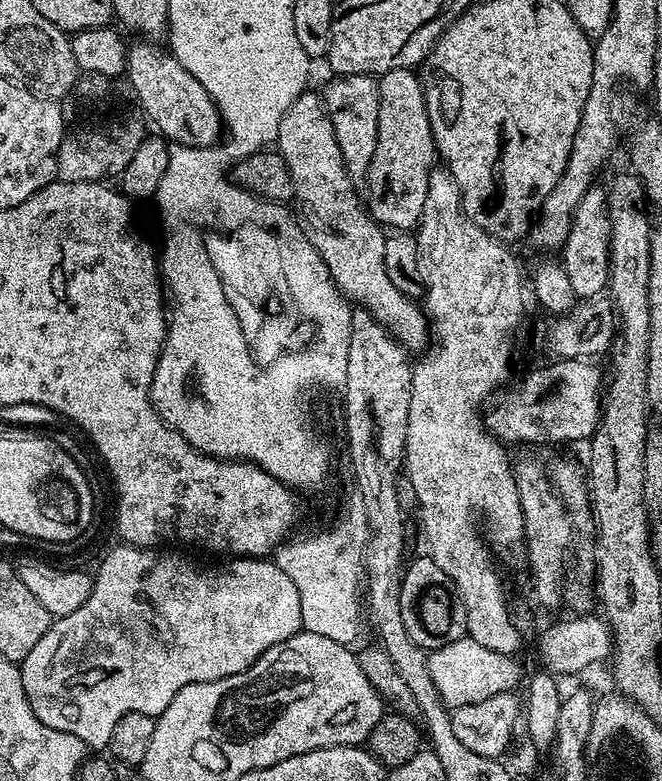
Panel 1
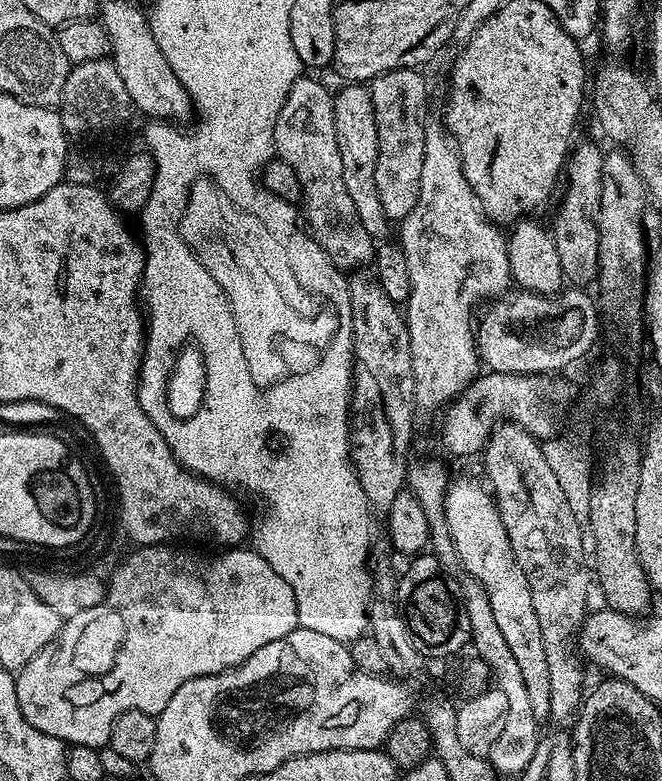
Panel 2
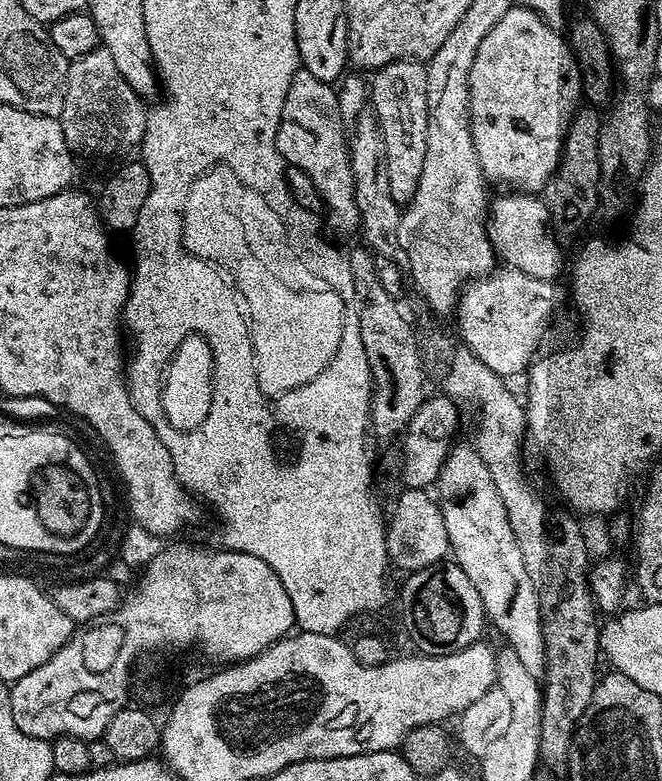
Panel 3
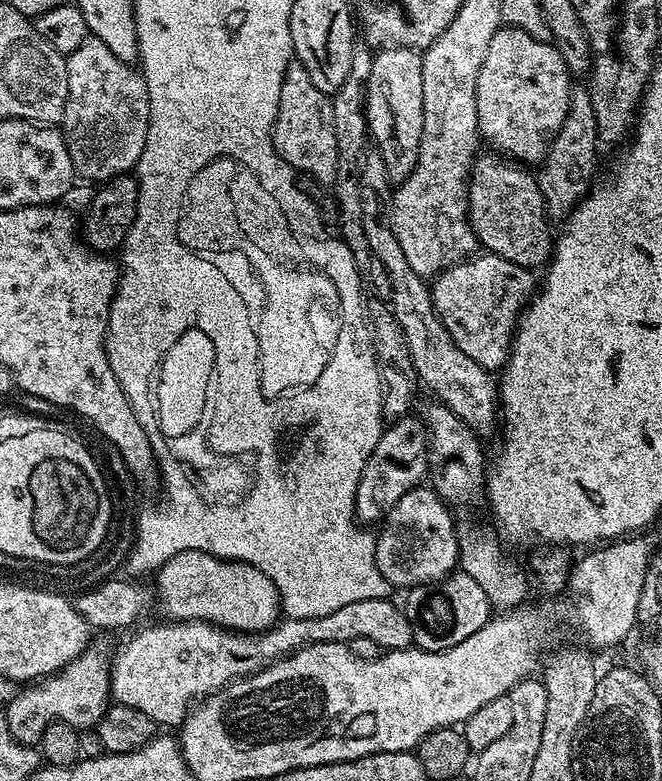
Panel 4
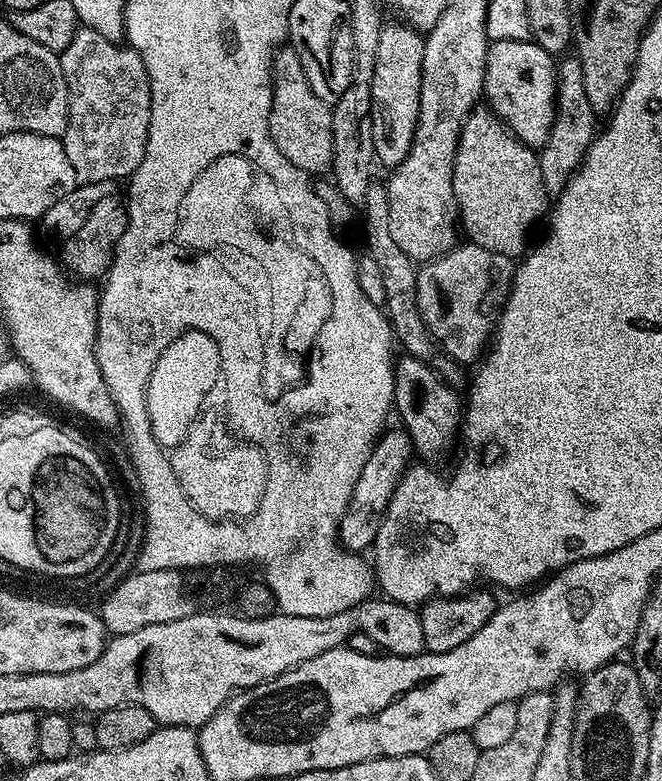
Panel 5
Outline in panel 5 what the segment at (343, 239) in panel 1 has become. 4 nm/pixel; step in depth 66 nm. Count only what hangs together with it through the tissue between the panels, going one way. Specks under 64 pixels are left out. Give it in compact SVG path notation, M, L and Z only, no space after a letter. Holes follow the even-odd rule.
M284 46L272 61L272 109L270 130L274 146L282 150L298 170L309 174L327 173L332 167L334 142L332 141L332 110L314 94L298 54L290 46Z

